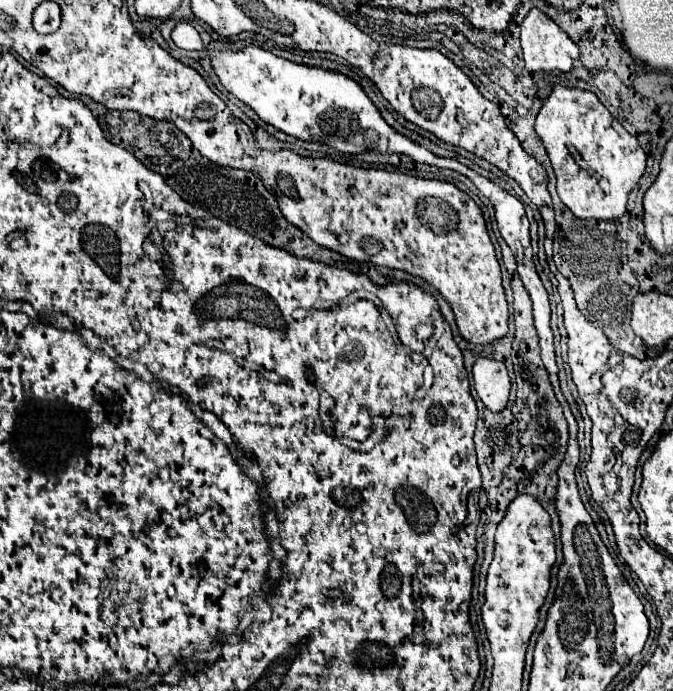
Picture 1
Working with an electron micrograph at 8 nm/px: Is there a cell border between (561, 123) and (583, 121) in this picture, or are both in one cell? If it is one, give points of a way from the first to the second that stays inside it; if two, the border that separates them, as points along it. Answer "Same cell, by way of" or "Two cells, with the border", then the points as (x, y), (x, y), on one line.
Same cell, by way of (572, 122)

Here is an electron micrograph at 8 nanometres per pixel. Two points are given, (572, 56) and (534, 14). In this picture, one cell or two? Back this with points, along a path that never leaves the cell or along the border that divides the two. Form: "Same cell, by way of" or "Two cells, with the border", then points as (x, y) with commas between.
Same cell, by way of (555, 34)

